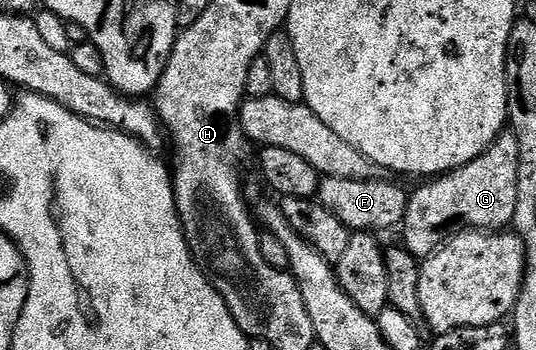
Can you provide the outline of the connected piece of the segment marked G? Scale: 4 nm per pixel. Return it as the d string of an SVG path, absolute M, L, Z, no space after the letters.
M503 132L471 164L426 182L426 186L410 193L403 223L403 245L418 260L428 258L441 249L446 239L462 230L501 232L512 223L515 195L519 193L519 140L511 132Z

